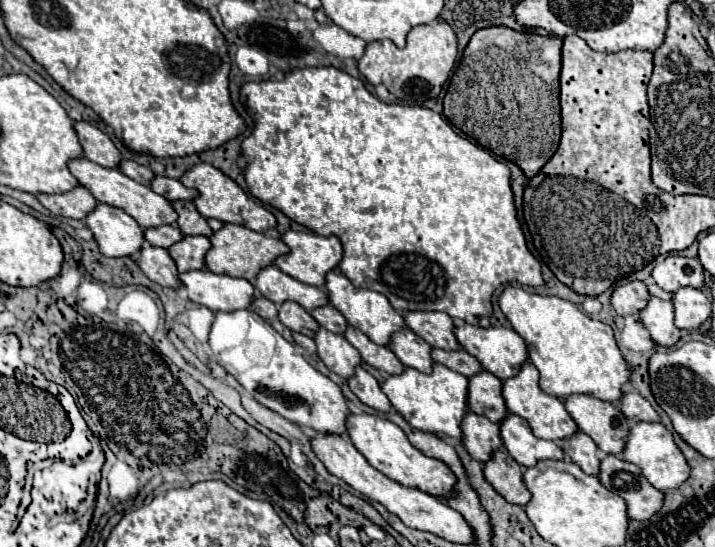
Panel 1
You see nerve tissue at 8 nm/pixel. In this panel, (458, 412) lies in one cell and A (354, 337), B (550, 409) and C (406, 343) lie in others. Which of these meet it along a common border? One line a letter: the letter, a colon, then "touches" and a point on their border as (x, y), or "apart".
A: touches (396, 374)
B: apart
C: touches (420, 370)

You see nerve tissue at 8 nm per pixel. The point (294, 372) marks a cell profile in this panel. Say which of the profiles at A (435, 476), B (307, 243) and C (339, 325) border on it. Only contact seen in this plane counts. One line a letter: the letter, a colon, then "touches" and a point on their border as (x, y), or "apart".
A: touches (345, 424)
B: apart
C: apart

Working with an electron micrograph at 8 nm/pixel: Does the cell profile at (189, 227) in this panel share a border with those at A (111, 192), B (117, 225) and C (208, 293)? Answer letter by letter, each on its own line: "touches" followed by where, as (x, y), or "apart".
A: touches (175, 212)
B: apart
C: apart

